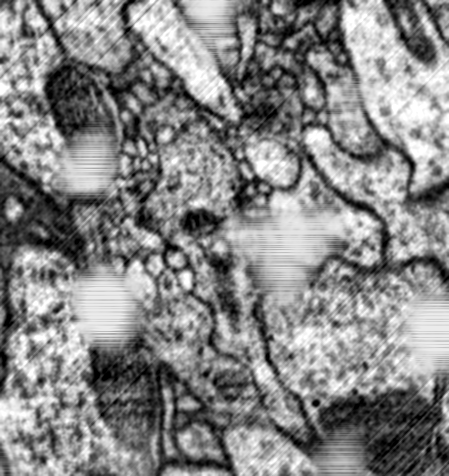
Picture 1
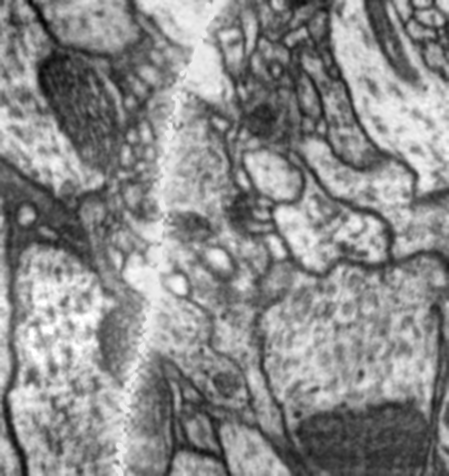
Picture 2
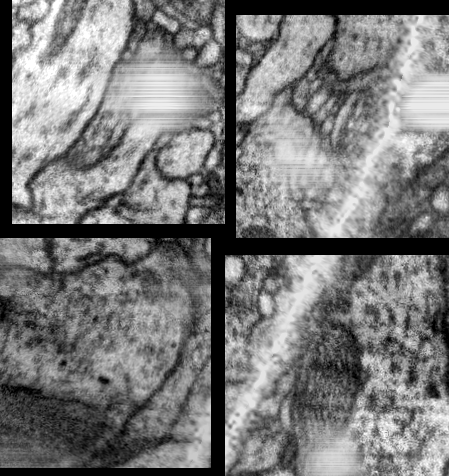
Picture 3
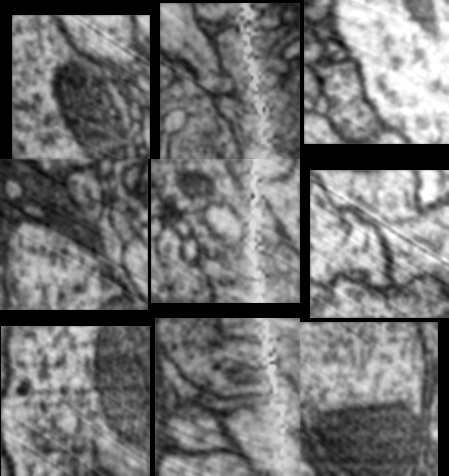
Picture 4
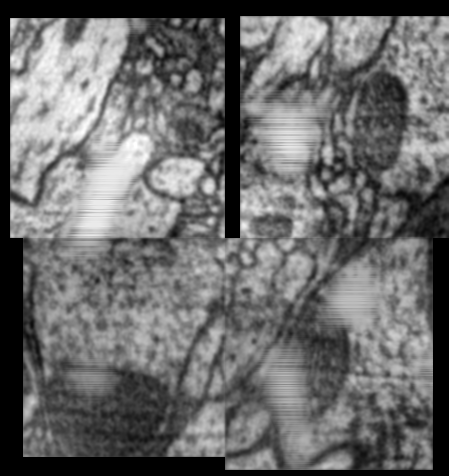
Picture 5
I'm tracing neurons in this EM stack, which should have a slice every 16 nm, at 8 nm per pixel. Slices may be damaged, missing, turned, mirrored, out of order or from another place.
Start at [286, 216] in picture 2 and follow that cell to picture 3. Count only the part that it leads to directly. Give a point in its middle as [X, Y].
[146, 216]

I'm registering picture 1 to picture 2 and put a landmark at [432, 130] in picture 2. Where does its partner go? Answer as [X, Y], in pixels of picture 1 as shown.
[436, 110]

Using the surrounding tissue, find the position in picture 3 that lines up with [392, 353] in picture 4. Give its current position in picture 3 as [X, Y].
[28, 335]

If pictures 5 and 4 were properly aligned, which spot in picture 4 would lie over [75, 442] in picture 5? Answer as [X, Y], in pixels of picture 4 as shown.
[396, 467]

